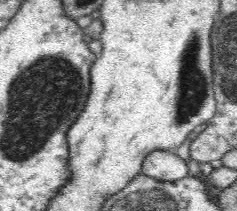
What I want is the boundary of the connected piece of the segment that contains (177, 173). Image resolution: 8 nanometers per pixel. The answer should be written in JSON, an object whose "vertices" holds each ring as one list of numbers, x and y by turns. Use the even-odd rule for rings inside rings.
{"vertices":[[155,150,145,157,141,168,144,177,165,183,181,180,189,174,187,164,171,150]]}

